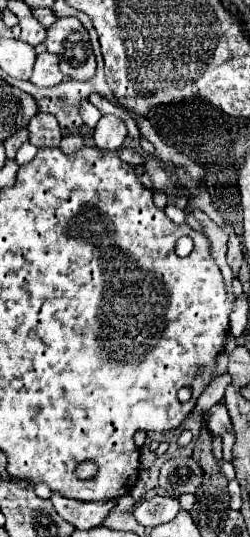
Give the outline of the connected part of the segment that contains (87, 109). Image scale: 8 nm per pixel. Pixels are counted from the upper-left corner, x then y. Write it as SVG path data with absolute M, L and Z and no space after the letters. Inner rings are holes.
M83 101L81 103L81 117L83 117L83 123L93 129L97 125L97 121L101 119L101 113L89 101Z

